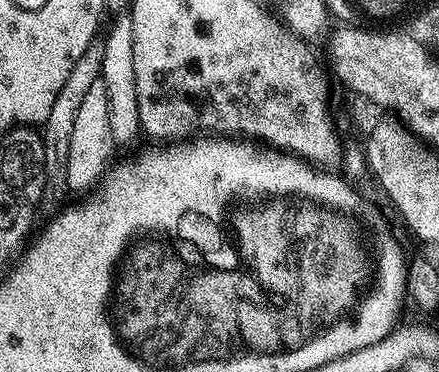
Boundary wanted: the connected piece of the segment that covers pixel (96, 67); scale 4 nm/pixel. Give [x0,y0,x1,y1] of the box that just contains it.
[38,45,102,218]

